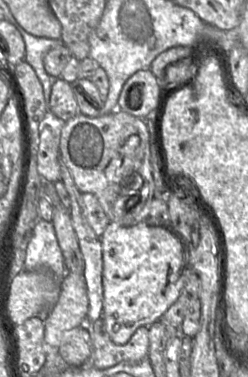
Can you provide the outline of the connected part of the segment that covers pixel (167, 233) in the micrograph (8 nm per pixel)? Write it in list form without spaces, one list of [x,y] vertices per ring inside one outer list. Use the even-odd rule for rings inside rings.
[[[143,220],[133,226],[110,222],[100,237],[102,244],[102,320],[117,345],[129,341],[142,326],[160,320],[184,290],[184,270],[189,266],[188,244],[172,226]]]

